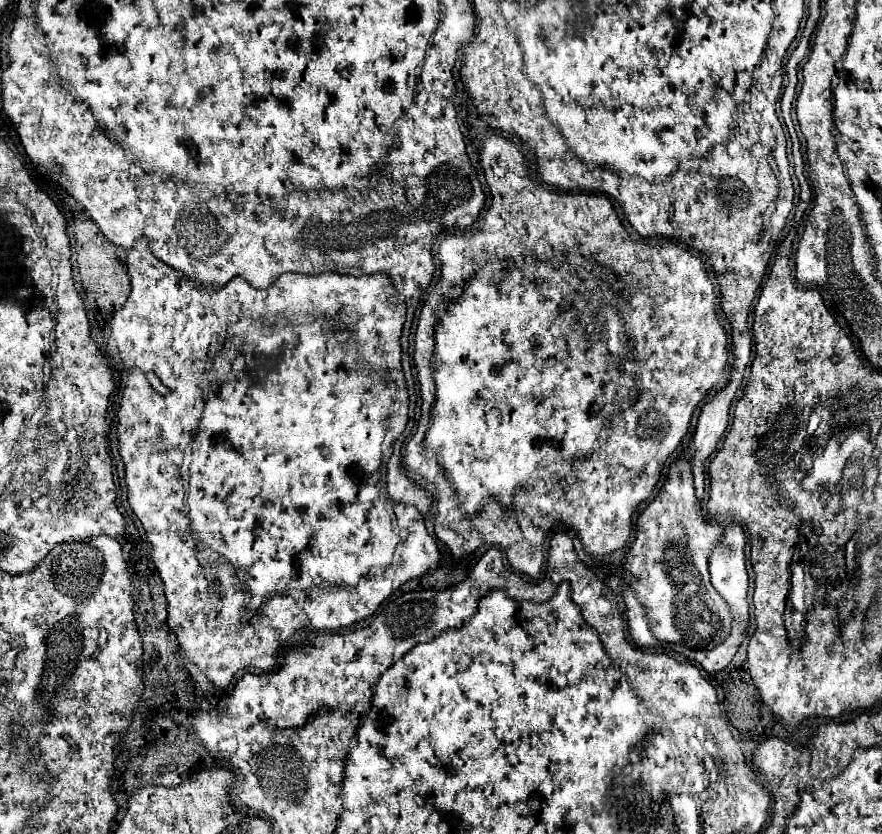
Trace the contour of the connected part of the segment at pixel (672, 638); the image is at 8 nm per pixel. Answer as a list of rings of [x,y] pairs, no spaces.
[[[684,457],[676,459],[656,499],[638,515],[636,537],[622,565],[636,577],[630,587],[646,611],[652,633],[660,641],[682,643],[690,649],[712,649],[722,643],[722,627],[724,639],[730,635],[732,611],[712,589],[708,573],[708,557],[722,531],[718,523],[706,521],[698,505],[690,461]]]

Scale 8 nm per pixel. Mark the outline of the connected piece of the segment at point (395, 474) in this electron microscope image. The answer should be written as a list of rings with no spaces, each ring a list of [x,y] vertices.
[[[400,437],[394,443],[394,455],[388,463],[388,495],[392,497],[392,501],[414,505],[414,507],[418,507],[418,511],[422,515],[426,515],[432,507],[432,495],[428,491],[424,491],[422,487],[418,487],[412,479],[408,479],[406,469],[400,463],[402,445],[404,445],[404,437]]]

